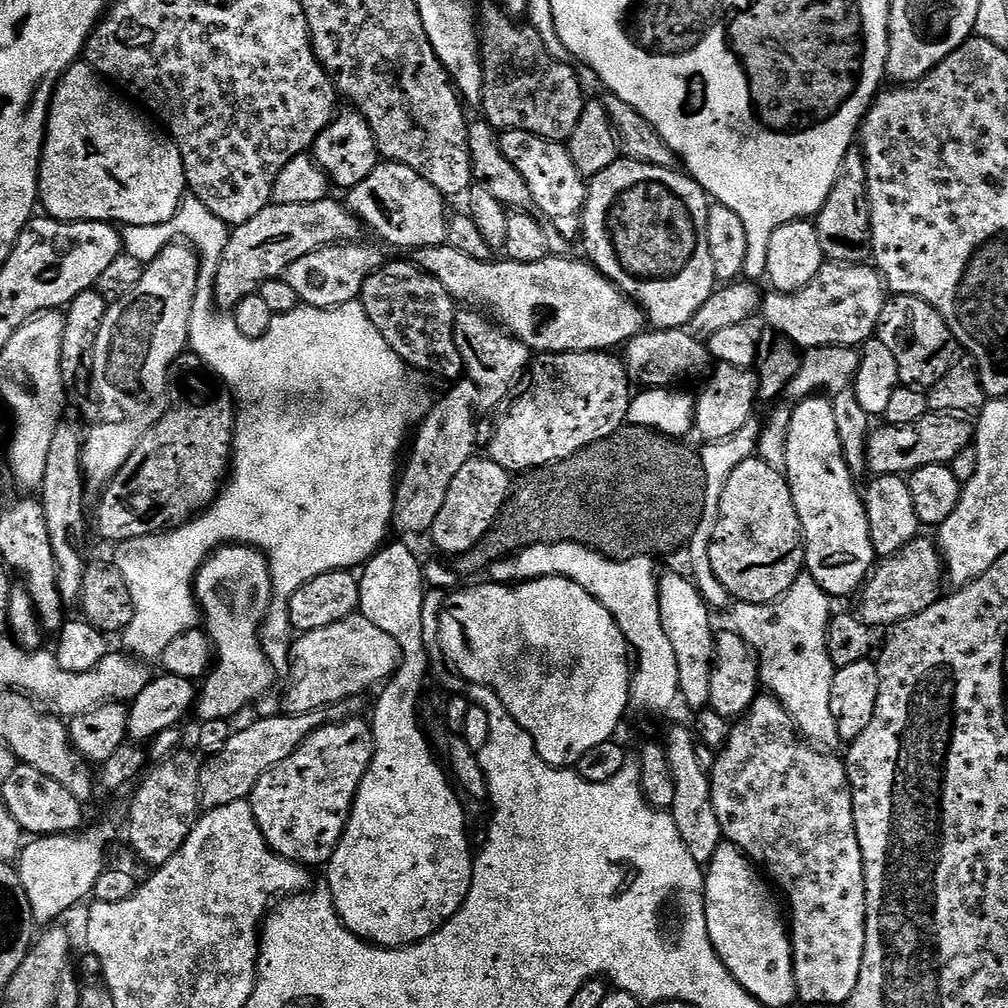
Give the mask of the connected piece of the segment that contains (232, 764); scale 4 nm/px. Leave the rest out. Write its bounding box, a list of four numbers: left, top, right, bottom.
[200,698,365,809]

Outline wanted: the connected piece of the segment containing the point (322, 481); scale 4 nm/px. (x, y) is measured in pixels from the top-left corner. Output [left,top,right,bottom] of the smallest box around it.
[114,262,416,669]

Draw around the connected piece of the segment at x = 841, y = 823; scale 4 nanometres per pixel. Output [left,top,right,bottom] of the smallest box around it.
[710,694,866,1006]

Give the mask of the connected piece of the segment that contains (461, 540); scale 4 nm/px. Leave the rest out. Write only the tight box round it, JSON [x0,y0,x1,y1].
[430,458,510,558]

